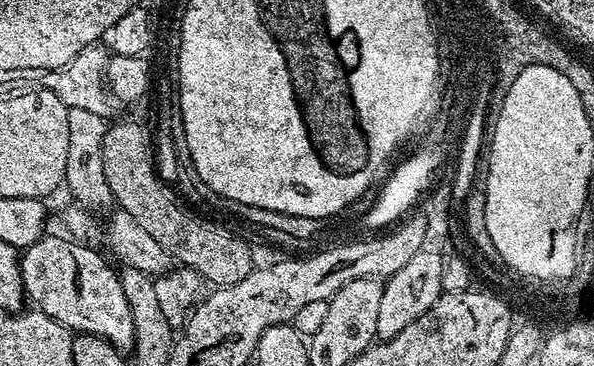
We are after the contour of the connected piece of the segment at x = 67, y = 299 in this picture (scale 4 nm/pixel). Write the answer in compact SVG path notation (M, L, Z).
M46 234L35 241L30 248L20 253L21 277L26 297L34 300L36 311L44 316L55 318L65 328L86 336L102 336L107 343L118 350L129 350L133 347L133 319L131 306L127 306L127 294L123 294L121 277L118 269L112 268L96 248L89 248L85 242L76 239L64 240L61 236Z

